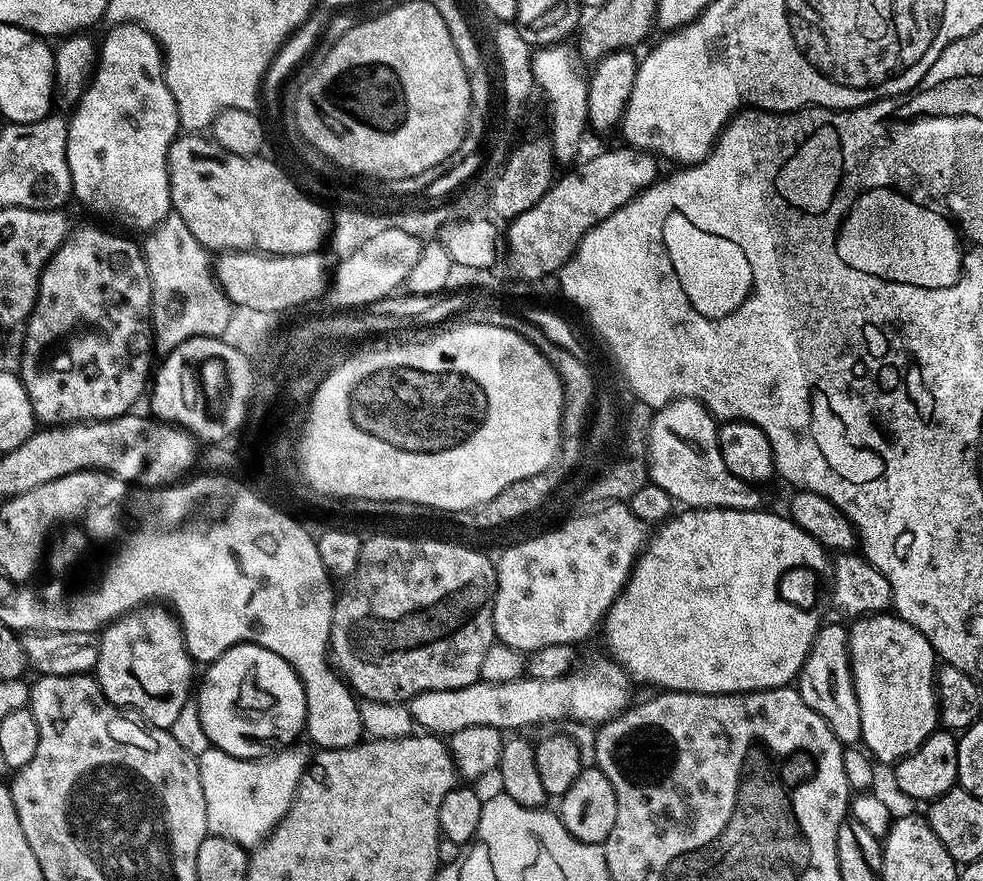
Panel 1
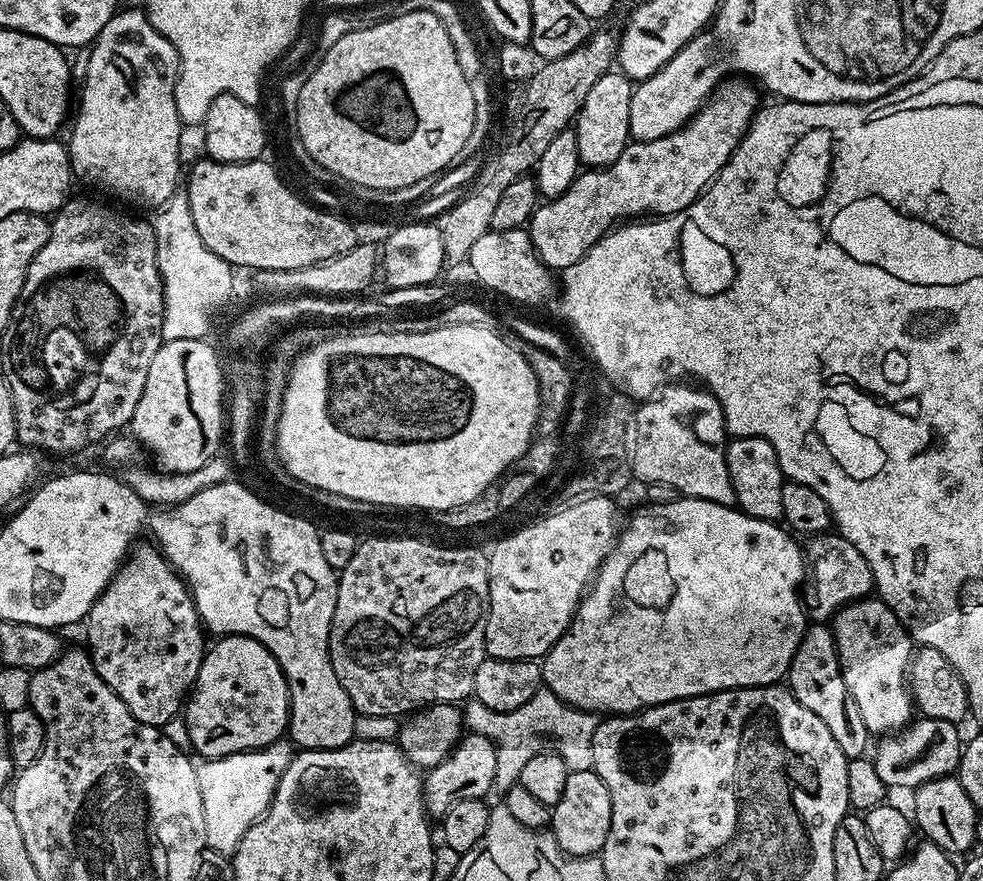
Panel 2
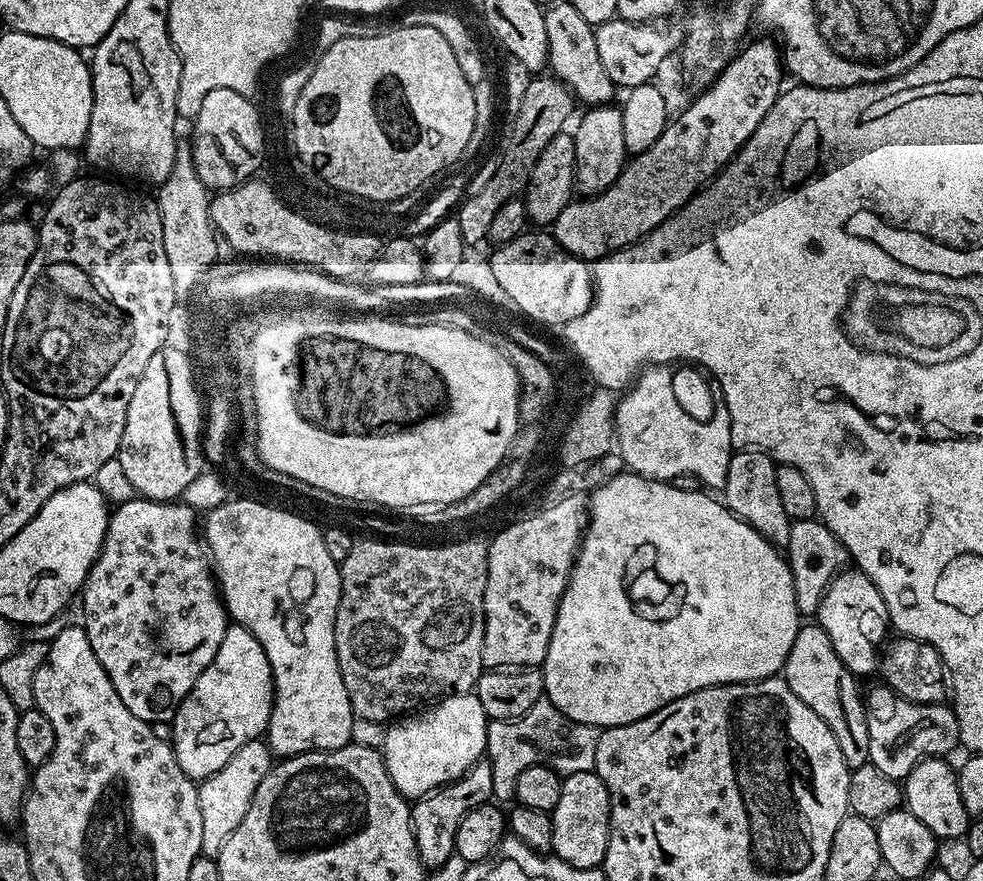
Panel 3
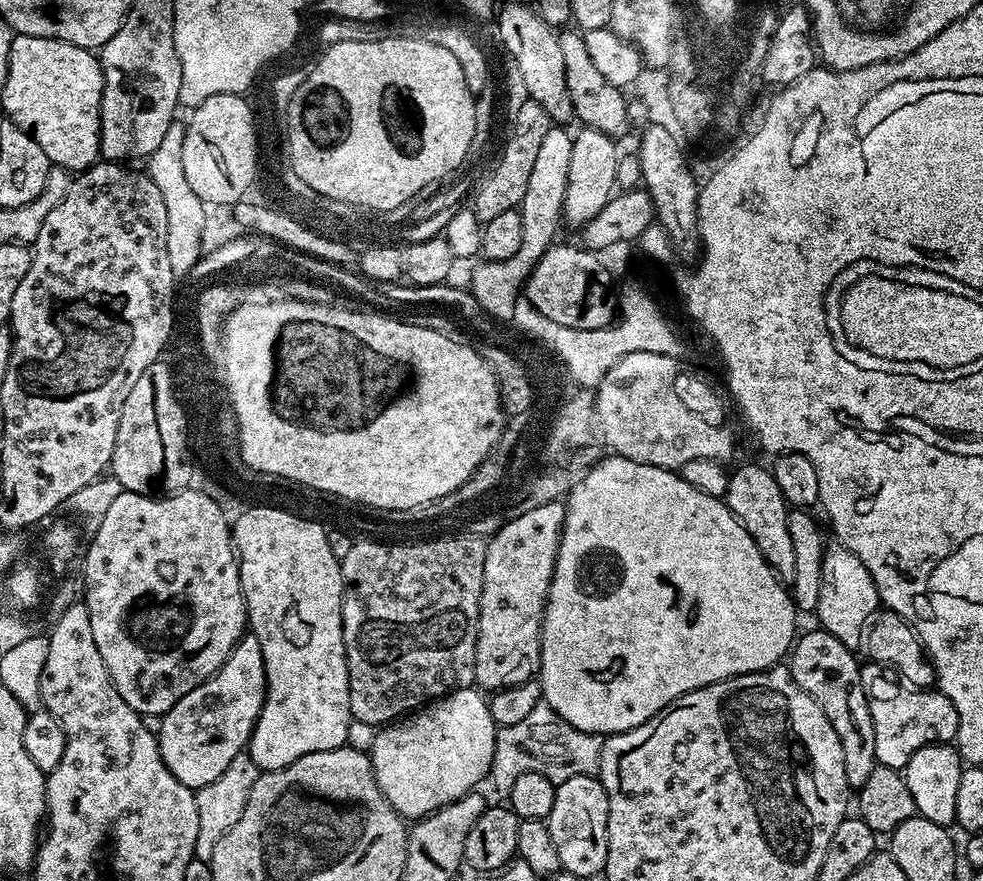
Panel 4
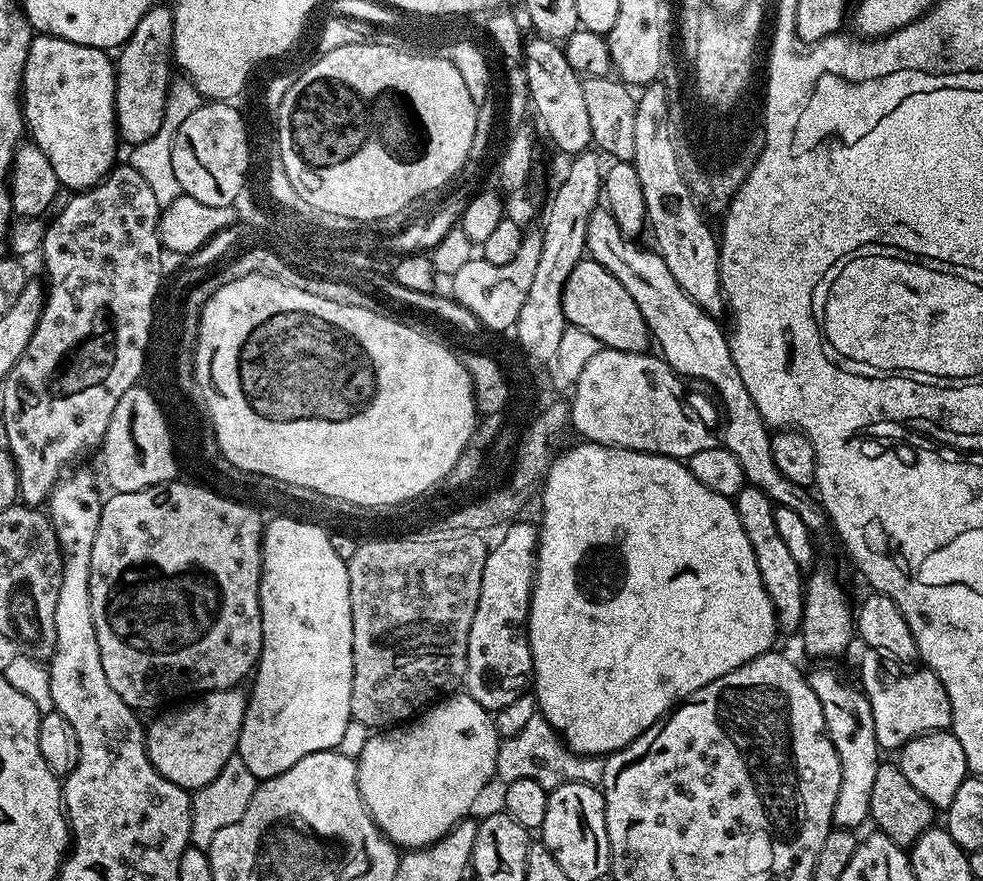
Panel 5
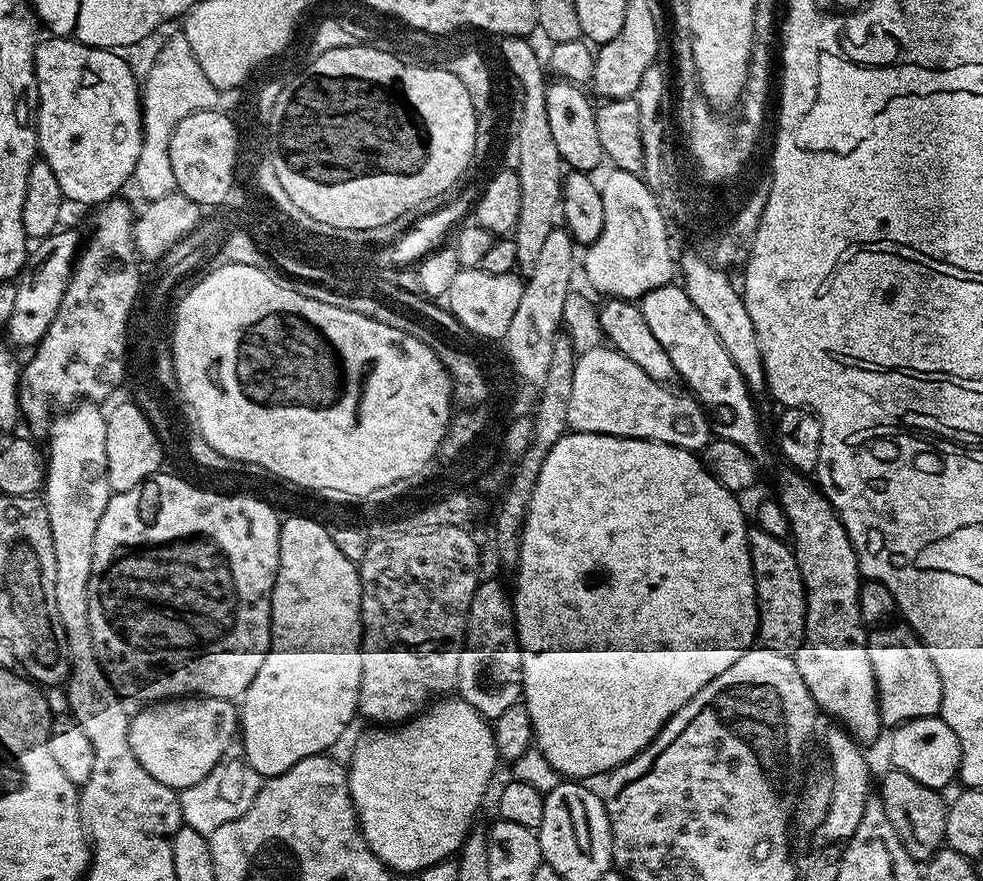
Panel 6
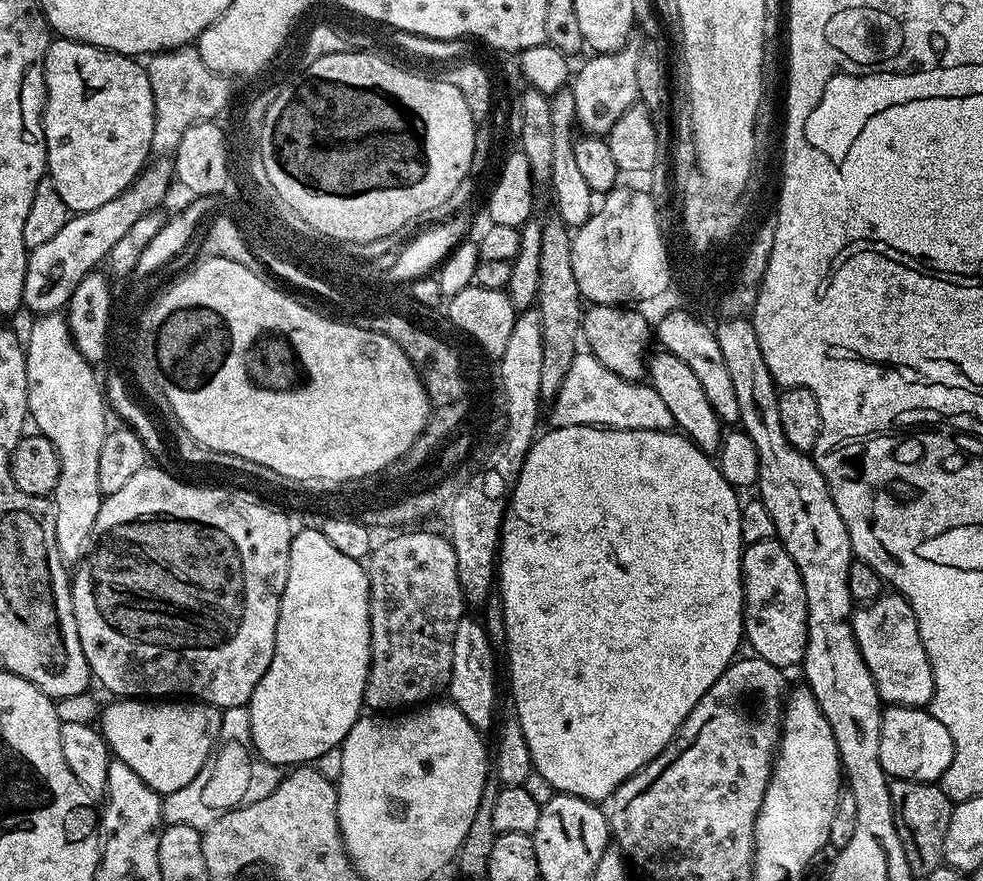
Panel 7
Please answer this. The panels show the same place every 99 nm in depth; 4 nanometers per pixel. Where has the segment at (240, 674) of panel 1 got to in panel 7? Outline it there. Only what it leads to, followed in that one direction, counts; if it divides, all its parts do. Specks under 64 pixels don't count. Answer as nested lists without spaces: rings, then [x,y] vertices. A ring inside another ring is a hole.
[[[116,698],[111,702],[113,704],[105,708],[103,705],[98,727],[115,759],[126,762],[146,786],[161,794],[182,790],[182,786],[194,782],[198,770],[202,770],[216,745],[221,709],[184,698],[168,698],[163,702]]]

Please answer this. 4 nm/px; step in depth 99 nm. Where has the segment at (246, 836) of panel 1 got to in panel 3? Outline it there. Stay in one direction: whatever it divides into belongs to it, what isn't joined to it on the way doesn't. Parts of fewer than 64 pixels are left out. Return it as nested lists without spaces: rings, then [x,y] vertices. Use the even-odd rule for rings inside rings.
[[[263,739],[251,740],[238,750],[238,754],[234,754],[234,758],[230,758],[230,762],[226,762],[226,766],[222,766],[222,770],[199,781],[198,806],[202,810],[200,851],[205,857],[219,856],[226,838],[230,838],[230,834],[238,830],[238,822],[246,818],[246,810],[250,810],[254,792],[261,785],[262,778],[266,778],[266,774],[272,769],[273,763],[274,753],[267,743]]]

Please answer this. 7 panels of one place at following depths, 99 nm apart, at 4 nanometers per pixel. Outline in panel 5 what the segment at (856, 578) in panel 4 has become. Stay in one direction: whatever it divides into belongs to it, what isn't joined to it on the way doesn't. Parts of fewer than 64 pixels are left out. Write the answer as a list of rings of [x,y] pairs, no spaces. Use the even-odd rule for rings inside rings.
[[[598,206],[590,214],[586,226],[587,255],[598,261],[610,274],[614,274],[614,278],[626,286],[626,294],[638,302],[638,310],[642,310],[642,318],[646,318],[651,339],[660,343],[659,355],[676,371],[677,376],[693,376],[716,395],[720,403],[719,443],[730,454],[734,454],[744,471],[745,481],[751,487],[762,490],[776,504],[790,506],[790,510],[802,517],[802,522],[806,522],[813,534],[820,534],[830,524],[824,505],[809,489],[798,486],[798,482],[790,482],[790,478],[786,478],[786,474],[782,474],[782,470],[778,470],[778,465],[774,463],[772,432],[769,425],[765,424],[758,406],[754,406],[754,398],[750,398],[742,382],[742,374],[738,374],[725,329],[723,332],[716,325],[719,324],[717,317],[703,312],[689,298],[686,290],[674,282],[674,274],[670,274],[659,252],[651,247],[639,248],[635,242],[619,228],[607,207]]]

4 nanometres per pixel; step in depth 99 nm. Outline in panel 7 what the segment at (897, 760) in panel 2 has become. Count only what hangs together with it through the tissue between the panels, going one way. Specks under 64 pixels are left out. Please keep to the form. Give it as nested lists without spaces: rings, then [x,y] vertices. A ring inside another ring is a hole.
[[[882,594],[877,600],[861,604],[853,611],[854,638],[880,691],[881,701],[888,706],[918,708],[931,701],[934,690],[932,667],[918,634],[914,610],[904,601],[903,596],[888,595]]]

